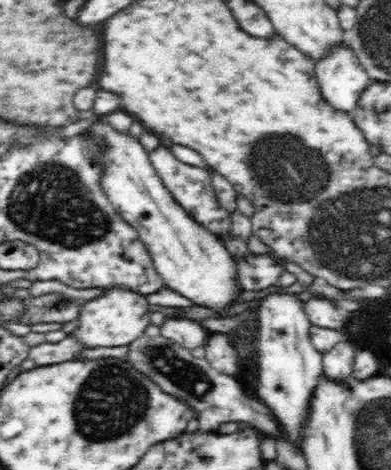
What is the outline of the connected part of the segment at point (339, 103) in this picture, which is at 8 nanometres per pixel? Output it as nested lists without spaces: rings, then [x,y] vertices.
[[[347,46],[331,50],[314,64],[321,96],[336,109],[351,114],[357,108],[359,95],[371,83],[371,77]]]

